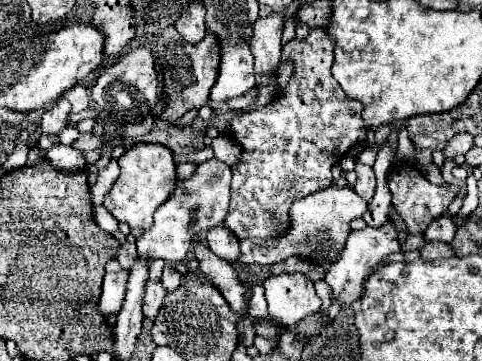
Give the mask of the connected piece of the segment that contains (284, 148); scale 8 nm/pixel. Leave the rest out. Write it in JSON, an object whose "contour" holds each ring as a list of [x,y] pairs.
{"contour":[[[321,27],[311,29],[309,37],[303,39],[303,41],[293,39],[293,41],[289,41],[287,45],[283,45],[283,55],[281,55],[281,59],[283,59],[283,61],[289,59],[289,61],[295,63],[295,75],[293,75],[291,83],[287,85],[287,89],[283,91],[283,95],[277,97],[273,103],[269,103],[269,105],[263,107],[263,109],[255,109],[255,111],[251,111],[251,113],[241,113],[241,115],[235,115],[235,117],[231,119],[231,133],[233,133],[233,137],[237,139],[237,143],[243,147],[243,155],[241,155],[239,165],[233,167],[231,205],[229,205],[229,213],[227,213],[227,217],[225,217],[225,227],[227,227],[229,231],[233,231],[233,233],[237,235],[237,239],[253,239],[253,237],[257,237],[257,239],[269,239],[269,237],[279,237],[279,235],[289,227],[289,209],[291,209],[293,201],[297,201],[297,199],[301,199],[301,197],[307,197],[307,195],[311,195],[311,193],[315,193],[315,191],[321,191],[321,189],[325,189],[325,187],[331,187],[331,171],[329,171],[329,165],[335,165],[337,161],[341,161],[343,155],[345,155],[351,147],[355,147],[357,143],[363,143],[365,137],[367,137],[367,129],[365,129],[365,123],[363,123],[363,117],[361,117],[363,105],[361,105],[359,101],[355,101],[355,99],[349,99],[349,97],[343,93],[343,89],[339,87],[339,83],[335,81],[335,77],[331,75],[333,41],[325,35],[325,31],[323,31]]]}

